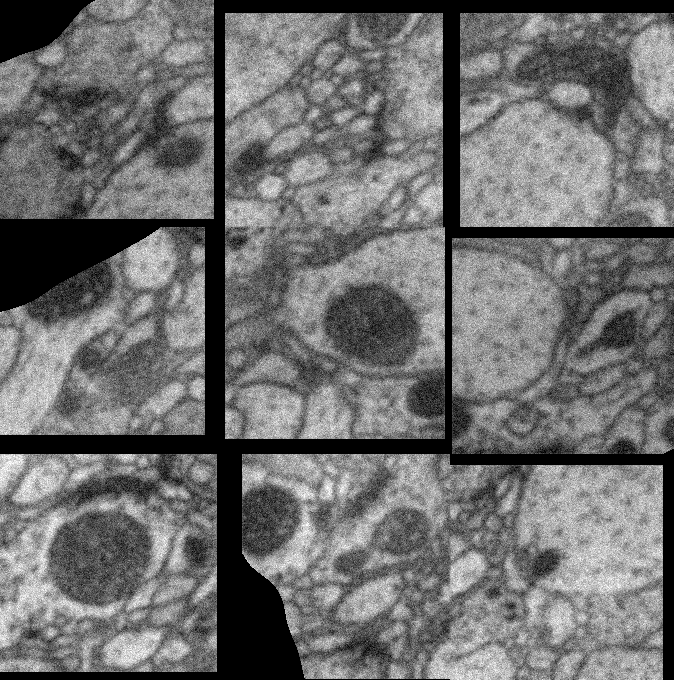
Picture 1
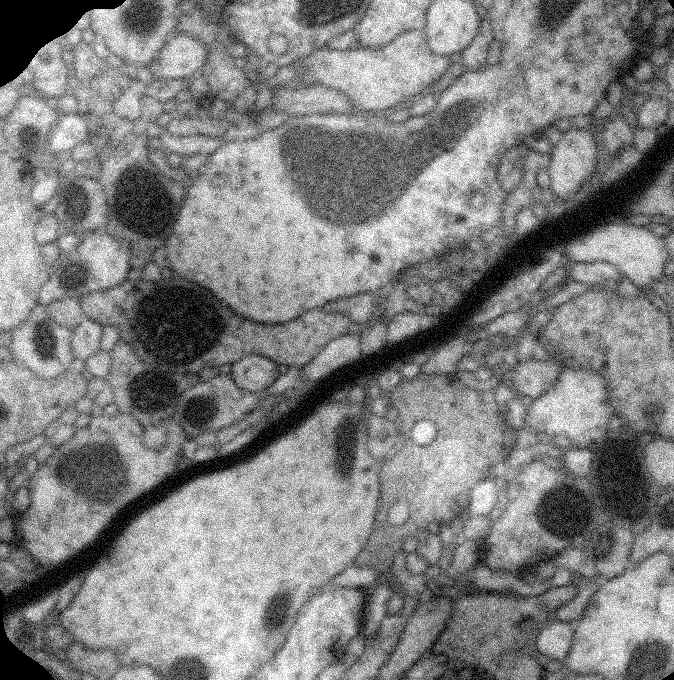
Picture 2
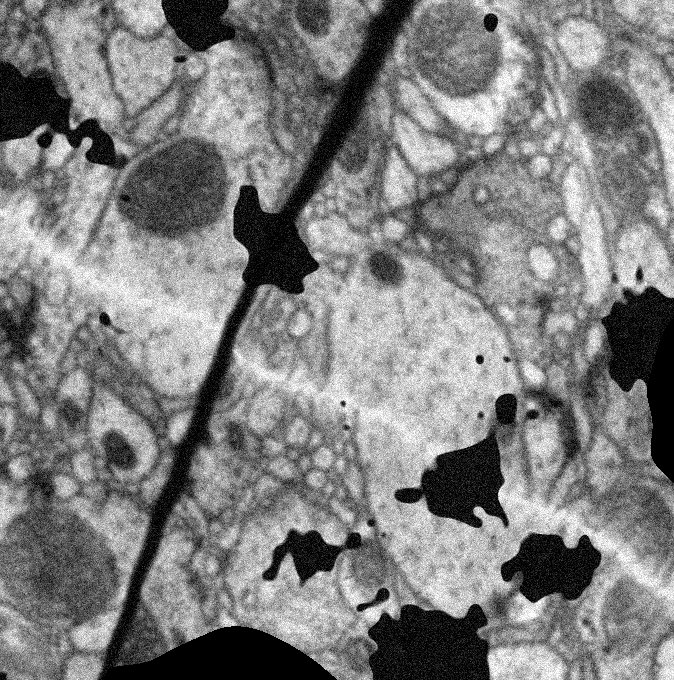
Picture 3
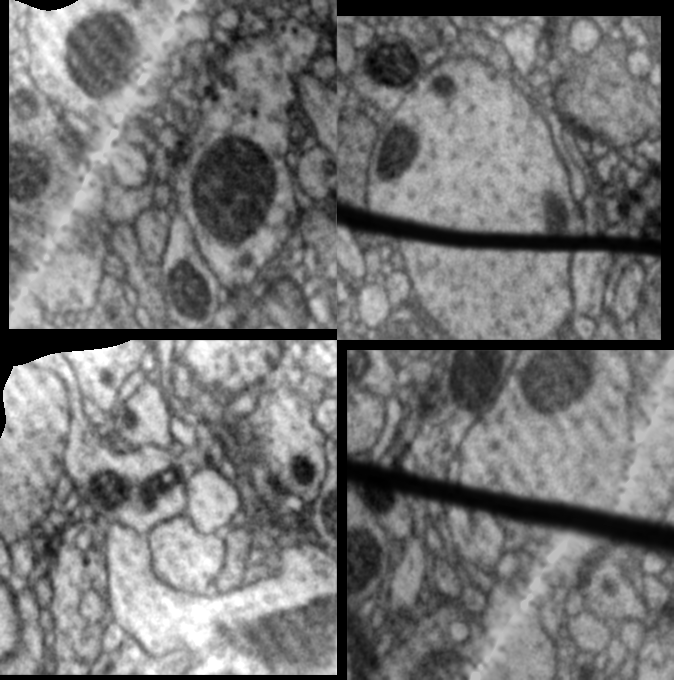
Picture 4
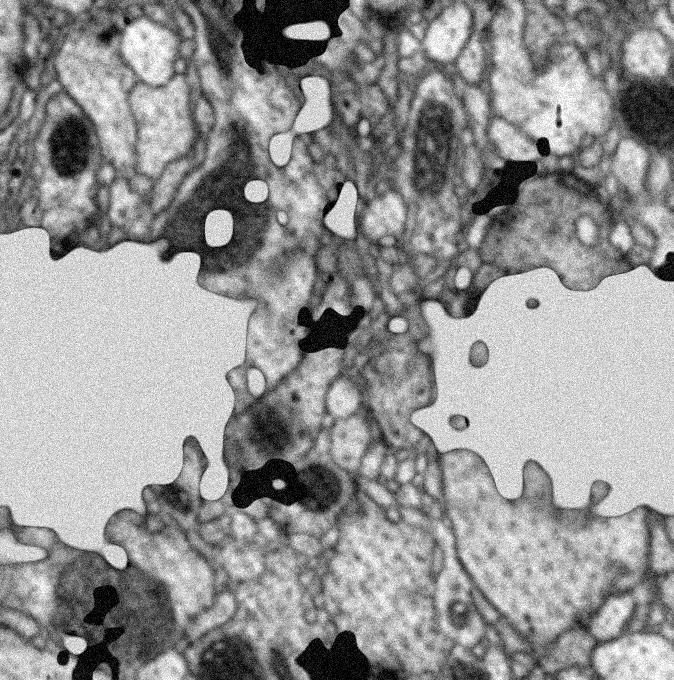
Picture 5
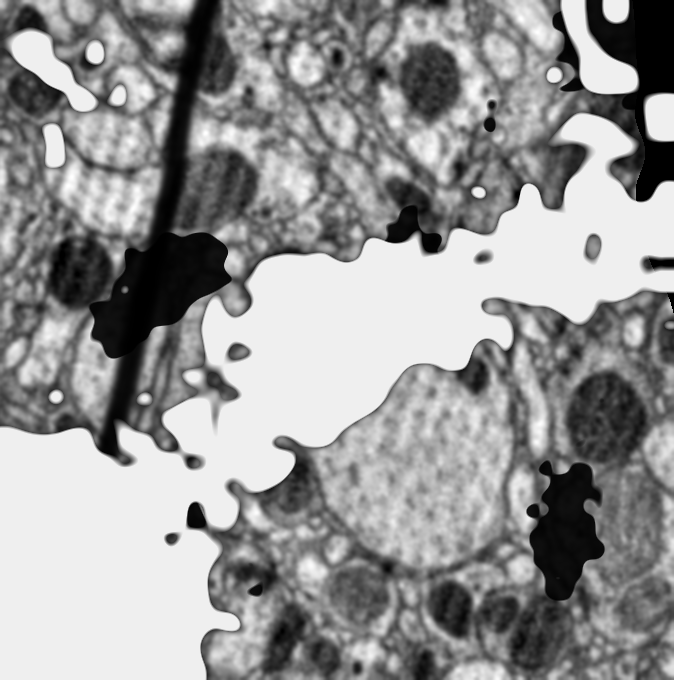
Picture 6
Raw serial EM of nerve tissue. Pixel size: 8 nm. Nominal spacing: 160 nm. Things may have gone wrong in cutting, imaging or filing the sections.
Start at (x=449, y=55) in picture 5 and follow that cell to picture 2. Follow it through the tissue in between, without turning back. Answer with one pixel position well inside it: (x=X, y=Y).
(x=637, y=254)

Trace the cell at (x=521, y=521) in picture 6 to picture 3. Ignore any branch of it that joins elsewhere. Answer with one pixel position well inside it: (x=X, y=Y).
(x=550, y=442)

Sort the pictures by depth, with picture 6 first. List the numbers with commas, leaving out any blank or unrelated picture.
6, 4, 1, 3, 5, 2

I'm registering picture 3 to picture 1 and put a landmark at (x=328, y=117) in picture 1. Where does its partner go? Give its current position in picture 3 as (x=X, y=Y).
(x=299, y=468)

